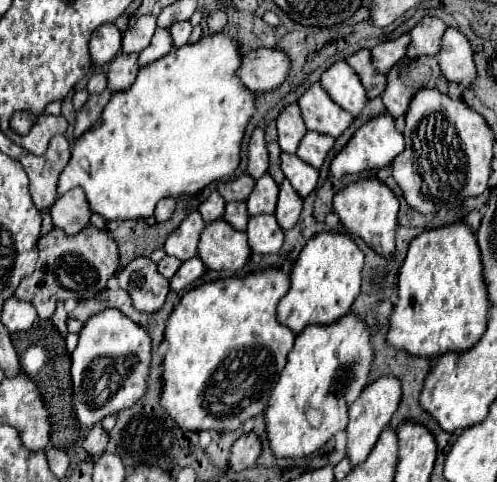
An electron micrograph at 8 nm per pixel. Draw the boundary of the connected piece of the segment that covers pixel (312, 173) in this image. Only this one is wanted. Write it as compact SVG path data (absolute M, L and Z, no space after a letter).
M280 154L280 168L284 172L284 176L290 180L292 188L298 192L298 196L306 198L318 182L318 170L314 170L312 166L304 164L296 154Z

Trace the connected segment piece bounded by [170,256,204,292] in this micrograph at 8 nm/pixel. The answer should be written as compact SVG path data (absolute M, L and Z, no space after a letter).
M198 256L182 262L182 266L178 268L178 272L172 276L170 280L170 290L174 292L180 292L182 288L186 288L188 284L192 284L200 274L204 272L204 264Z

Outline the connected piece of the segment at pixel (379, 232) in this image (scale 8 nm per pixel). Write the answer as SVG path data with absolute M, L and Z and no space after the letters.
M364 178L364 180L352 182L334 194L332 206L340 222L346 226L346 230L360 236L372 250L376 250L386 258L394 252L398 200L384 182L380 182L378 178Z

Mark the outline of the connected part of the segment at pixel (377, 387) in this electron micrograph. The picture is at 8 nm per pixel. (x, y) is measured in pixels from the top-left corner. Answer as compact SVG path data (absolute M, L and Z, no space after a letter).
M384 376L384 378L378 378L376 382L372 382L368 388L364 388L360 400L356 404L352 404L350 422L346 426L346 434L348 434L346 450L348 450L348 458L354 466L358 466L360 462L366 460L366 456L374 448L380 432L390 424L394 412L398 410L400 398L402 398L400 380L396 380L396 376Z

